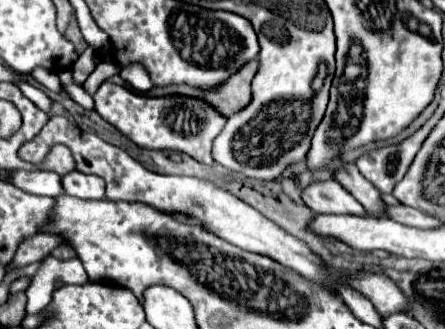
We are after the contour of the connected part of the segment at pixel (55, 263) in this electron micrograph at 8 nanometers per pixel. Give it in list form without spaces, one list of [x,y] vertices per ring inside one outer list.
[[[47,255],[47,261],[41,261],[39,271],[35,273],[29,287],[29,313],[39,313],[51,303],[51,295],[57,281],[85,285],[89,277],[79,259],[59,261],[53,255]]]

